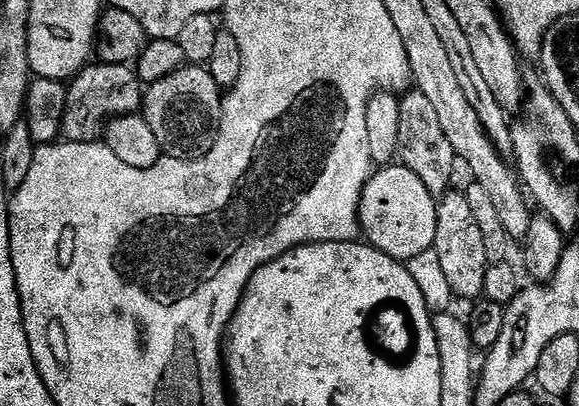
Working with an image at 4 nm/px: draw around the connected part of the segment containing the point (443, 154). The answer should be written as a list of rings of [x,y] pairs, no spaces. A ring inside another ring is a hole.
[[[410,90],[400,97],[399,106],[399,146],[396,159],[400,167],[411,170],[411,174],[419,177],[419,182],[427,186],[427,190],[435,198],[440,198],[450,191],[453,180],[453,167],[459,161],[447,134],[443,134],[443,125],[439,123],[434,106],[422,92]]]

